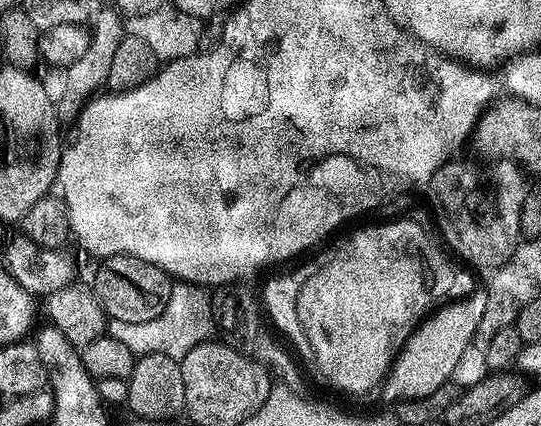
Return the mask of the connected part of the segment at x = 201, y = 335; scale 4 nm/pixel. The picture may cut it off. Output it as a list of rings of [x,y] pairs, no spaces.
[[[178,282],[171,287],[168,306],[164,306],[164,314],[152,318],[152,322],[120,322],[110,320],[108,334],[116,338],[116,342],[128,346],[135,357],[150,354],[166,354],[172,359],[181,361],[188,350],[197,344],[207,343],[212,328],[212,296],[205,287],[196,284]]]

